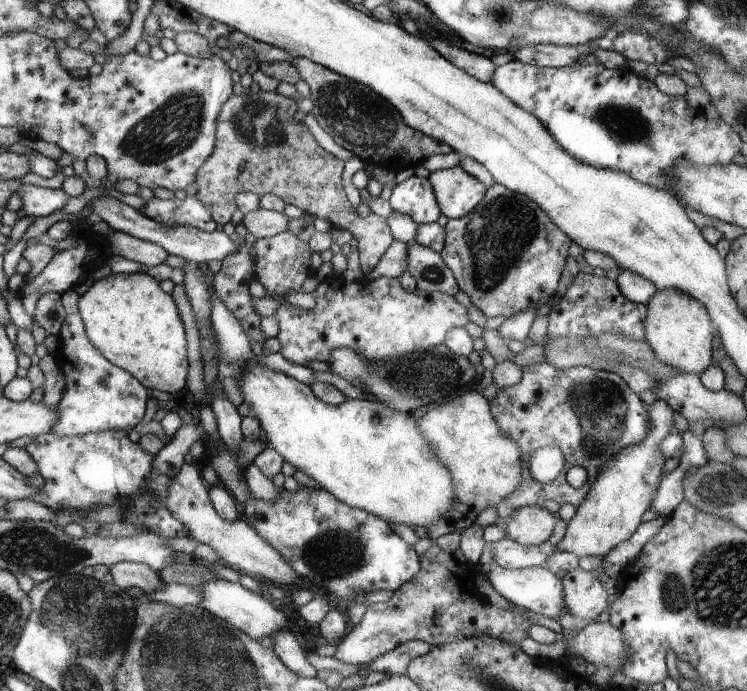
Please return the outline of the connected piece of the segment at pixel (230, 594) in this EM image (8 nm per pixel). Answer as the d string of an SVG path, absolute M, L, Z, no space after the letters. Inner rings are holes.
M210 580L199 586L203 590L201 606L213 613L214 616L221 617L228 624L235 625L242 632L249 634L254 639L273 638L277 631L288 631L288 618L286 614L272 605L269 599L262 595L244 588L239 582L231 583L223 580Z

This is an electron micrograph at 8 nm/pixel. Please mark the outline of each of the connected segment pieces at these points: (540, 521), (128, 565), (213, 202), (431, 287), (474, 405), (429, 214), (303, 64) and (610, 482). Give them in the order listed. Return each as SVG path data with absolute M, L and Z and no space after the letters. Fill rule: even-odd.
M539 505L511 508L508 520L504 520L507 537L522 546L539 545L550 538L556 518Z
M122 561L108 568L114 584L124 590L136 588L145 593L153 593L165 584L160 571L147 564Z
M242 91L239 95L231 96L221 108L221 114L217 116L216 148L198 171L195 180L197 186L195 196L210 207L211 215L218 224L218 228L222 228L230 222L236 208L236 196L240 192L254 193L259 197L270 193L278 195L286 204L294 204L302 208L304 213L316 218L326 218L332 226L350 231L358 240L360 268L364 275L369 274L380 262L382 255L395 238L384 217L370 214L360 218L356 209L352 208L342 186L344 162L340 157L334 156L323 148L305 122L294 120L294 114L298 110L298 103L294 99L277 91L259 91L256 94Z
M414 242L409 245L409 268L417 288L427 293L456 296L459 288L453 272L442 260L441 254Z
M466 391L461 396L453 400L448 400L445 404L436 405L435 408L426 412L422 416L422 432L425 439L433 446L441 461L451 472L453 483L455 484L455 504L453 508L441 517L433 525L427 528L428 538L435 540L443 534L449 532L461 532L471 524L475 524L476 518L482 510L490 506L498 506L506 496L512 495L522 483L522 458L521 446L512 438L507 437L499 427L498 420L494 412L490 412L491 404L480 394L479 391Z
M415 174L396 185L389 202L394 211L410 216L418 224L436 223L440 216L431 182Z
M293 56L290 63L296 66L301 79L310 86L310 99L314 105L311 113L316 122L334 138L336 144L358 156L364 163L398 174L424 162L429 156L452 151L447 144L410 128L394 105L366 85L302 57Z
M658 398L653 404L646 404L646 408L649 413L649 431L645 439L622 447L621 451L618 451L613 459L608 459L598 471L598 476L584 497L584 502L576 507L574 517L566 527L566 533L557 544L560 551L574 552L578 558L604 558L620 542L628 540L642 524L642 514L651 507L650 502L655 497L662 476L664 455L661 443L672 432L677 411L672 410L665 400Z

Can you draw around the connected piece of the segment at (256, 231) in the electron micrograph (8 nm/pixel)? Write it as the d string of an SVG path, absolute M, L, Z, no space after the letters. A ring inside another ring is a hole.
M260 208L257 211L245 214L242 222L252 240L271 237L289 230L289 218L286 214L268 209Z

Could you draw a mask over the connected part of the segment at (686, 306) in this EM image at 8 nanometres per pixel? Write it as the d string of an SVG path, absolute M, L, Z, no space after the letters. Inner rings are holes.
M677 288L660 289L647 302L648 314L645 318L645 339L656 353L659 361L673 366L680 373L699 375L713 364L714 324L709 311L696 297Z

